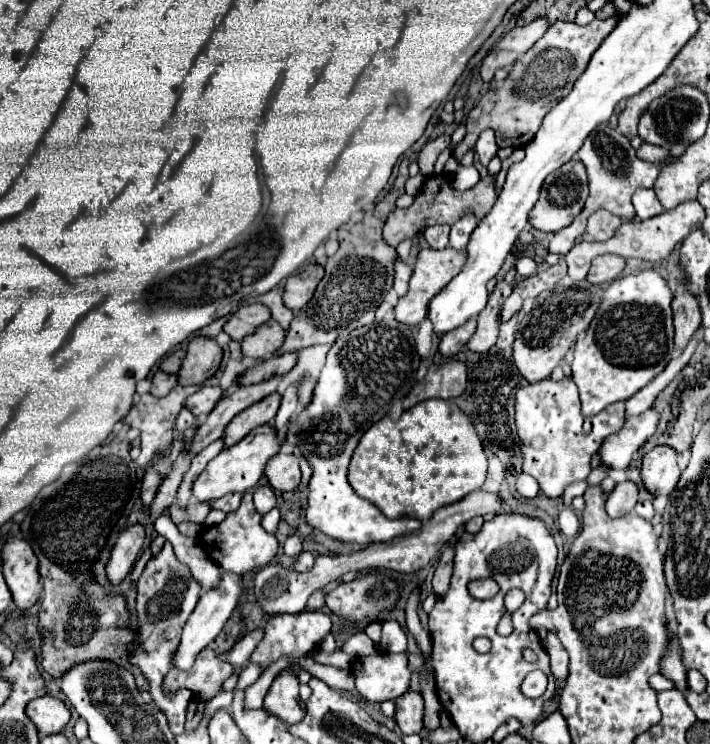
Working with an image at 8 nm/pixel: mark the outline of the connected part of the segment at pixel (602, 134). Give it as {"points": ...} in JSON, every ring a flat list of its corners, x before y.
{"points":[[600,124,582,144,582,148,578,150,578,158,584,162,586,170,588,170,588,186,590,186,590,196,584,204,584,210,578,214,578,218,558,230,552,240,550,240,550,248,548,252,554,254,566,254,574,244,576,238,584,234,586,230,586,220,592,212,604,208,612,214,620,214,622,218,634,218,634,208,632,208,632,194,636,192,638,186,654,186,654,180,658,178,660,168,652,162,644,162,636,156,636,150,630,146,630,140,620,134,618,130,610,128,608,124]]}

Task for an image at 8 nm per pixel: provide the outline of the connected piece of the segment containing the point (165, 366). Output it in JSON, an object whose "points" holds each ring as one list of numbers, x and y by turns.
{"points":[[176,350,172,354,168,354,162,362,160,362,160,370,162,372,170,372,170,374,176,374,182,366,182,360,184,360,184,350]]}

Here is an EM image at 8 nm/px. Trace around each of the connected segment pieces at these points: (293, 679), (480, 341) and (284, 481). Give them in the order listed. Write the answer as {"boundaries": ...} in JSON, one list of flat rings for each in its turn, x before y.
{"boundaries":[[[282,670,264,698,264,710,276,714,288,724,300,722,300,718,304,718,304,702,300,700,298,688,298,674,292,670]],[[510,268,502,282,496,284,494,292,488,298,488,306,478,314,478,330,468,340,468,350,472,352,488,352,498,340,498,326,500,326,500,310,504,300,512,294,516,280,516,268]],[[276,454,266,464,266,476,268,476,270,486,276,492,296,490,298,484,300,484,300,478,302,478,300,466,298,466,298,456,294,456,294,454]]]}

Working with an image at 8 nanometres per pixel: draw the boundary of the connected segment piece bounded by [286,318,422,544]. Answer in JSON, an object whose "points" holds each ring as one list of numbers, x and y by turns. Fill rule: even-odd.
{"points":[[392,318,356,328,334,342,318,378,314,400,286,430,286,440,302,448,302,454,310,460,314,470,306,508,310,526,336,540,358,544,390,542,392,538,422,526,422,522,414,518,386,518,372,502,360,498,346,478,352,452,362,438,362,432,386,416,394,400,404,394,404,386,412,386,418,362,420,356,414,346,412,328]]}

